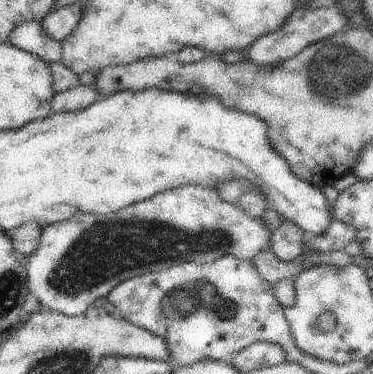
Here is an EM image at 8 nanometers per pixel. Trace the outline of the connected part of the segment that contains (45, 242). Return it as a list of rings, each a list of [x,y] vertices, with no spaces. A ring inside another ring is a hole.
[[[186,185],[175,189],[174,191],[164,191],[153,196],[150,200],[133,204],[124,208],[124,210],[118,210],[118,212],[108,213],[105,215],[98,215],[94,213],[80,214],[76,213],[72,218],[63,220],[49,227],[43,228],[40,235],[40,244],[38,248],[31,254],[28,255],[24,264],[28,270],[28,277],[30,279],[28,283],[29,294],[32,295],[36,300],[39,300],[39,304],[43,310],[58,311],[68,316],[79,315],[84,312],[90,305],[100,298],[107,298],[109,292],[118,286],[118,284],[148,273],[158,273],[160,271],[168,270],[176,265],[182,263],[198,263],[199,265],[205,265],[213,263],[218,260],[219,257],[224,255],[234,255],[236,258],[251,260],[252,257],[259,255],[262,251],[267,251],[271,245],[271,234],[273,230],[266,230],[261,222],[261,217],[254,219],[247,211],[244,211],[240,206],[238,200],[233,204],[229,204],[219,199],[218,190],[205,189],[204,187],[193,187]]]

